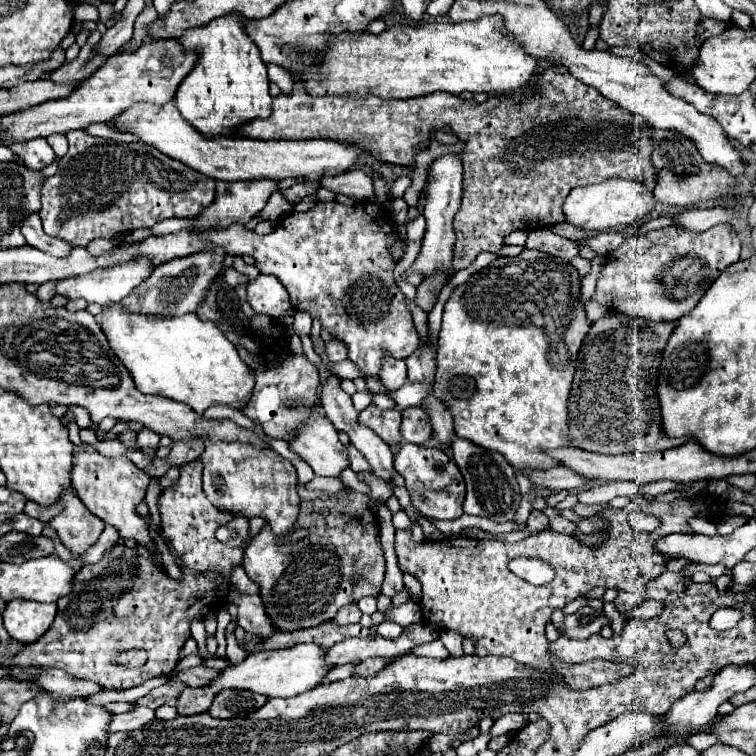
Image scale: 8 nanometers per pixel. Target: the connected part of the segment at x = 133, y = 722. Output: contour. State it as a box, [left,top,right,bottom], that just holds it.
[109,707,155,733]

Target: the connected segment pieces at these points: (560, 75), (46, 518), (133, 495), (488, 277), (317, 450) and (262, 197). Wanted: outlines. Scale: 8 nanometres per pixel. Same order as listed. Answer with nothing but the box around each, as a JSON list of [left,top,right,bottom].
[[237,65,657,271],[25,501,61,523],[71,445,163,567],[435,249,589,469],[289,409,349,477],[187,181,279,229]]

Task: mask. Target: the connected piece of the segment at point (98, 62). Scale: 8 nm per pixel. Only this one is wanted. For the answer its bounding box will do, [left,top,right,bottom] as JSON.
[49,31,105,85]

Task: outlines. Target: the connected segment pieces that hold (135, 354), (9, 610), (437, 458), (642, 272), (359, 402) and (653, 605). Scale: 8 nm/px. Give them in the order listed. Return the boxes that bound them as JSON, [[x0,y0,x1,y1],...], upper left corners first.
[[99,303,255,413],[3,599,55,643],[395,443,465,519],[593,223,741,321],[353,391,373,411],[631,599,665,619]]

